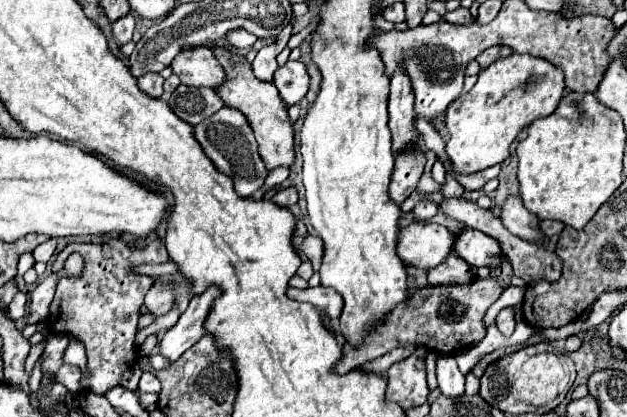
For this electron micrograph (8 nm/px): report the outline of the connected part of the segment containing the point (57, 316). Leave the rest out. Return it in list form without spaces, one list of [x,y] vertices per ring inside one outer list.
[[[119,239],[109,243],[71,243],[57,255],[53,269],[63,269],[71,253],[79,253],[85,265],[81,275],[67,275],[57,283],[57,293],[49,311],[49,323],[55,333],[71,333],[83,341],[91,375],[83,377],[81,385],[105,395],[107,389],[117,385],[121,373],[133,367],[137,361],[137,347],[133,343],[137,319],[141,315],[145,293],[153,285],[151,277],[135,275],[131,273],[131,267],[141,263],[165,263],[169,257],[161,239],[155,239],[145,247],[131,247]]]

